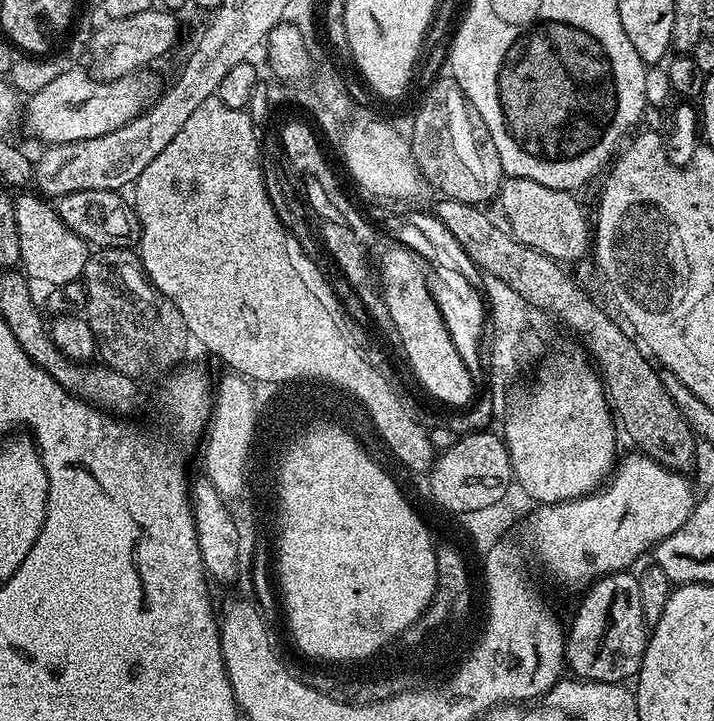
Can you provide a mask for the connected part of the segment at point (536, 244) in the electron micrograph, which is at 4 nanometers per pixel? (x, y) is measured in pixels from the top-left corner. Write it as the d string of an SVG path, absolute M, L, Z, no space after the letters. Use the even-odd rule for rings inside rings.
M509 176L503 181L498 195L500 212L504 215L503 223L521 244L530 246L550 259L557 262L564 260L580 260L590 252L590 216L584 213L584 208L575 200L572 192L563 192L550 186L542 186L542 182L530 182L530 178Z

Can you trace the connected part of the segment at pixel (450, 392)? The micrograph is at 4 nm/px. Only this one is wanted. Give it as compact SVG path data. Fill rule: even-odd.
M390 246L380 256L380 274L378 270L378 284L382 289L382 300L390 310L390 318L394 318L394 326L397 327L398 337L402 340L402 346L405 347L403 359L408 362L407 367L410 369L415 383L424 380L419 387L425 393L433 396L436 400L441 400L444 404L460 404L456 406L467 406L474 399L474 387L471 376L467 372L463 360L458 356L458 351L454 350L454 343L450 340L450 334L447 333L446 323L443 322L442 314L435 304L434 298L431 297L430 290L427 289L425 280L425 269L421 261L417 259L412 252L405 247Z

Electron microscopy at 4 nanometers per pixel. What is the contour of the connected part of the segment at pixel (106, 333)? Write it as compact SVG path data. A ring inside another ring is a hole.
M96 248L86 262L82 283L85 288L83 311L90 330L96 336L99 359L107 367L126 374L134 381L145 382L144 380L156 380L159 376L167 377L181 363L179 360L190 345L186 322L182 322L178 306L174 306L174 302L167 300L154 287L144 273L139 255L132 248Z

